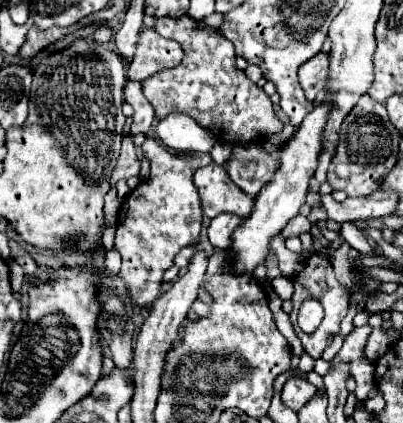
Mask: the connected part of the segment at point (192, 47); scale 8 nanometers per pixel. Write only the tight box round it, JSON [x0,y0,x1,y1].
[143,16,283,144]

